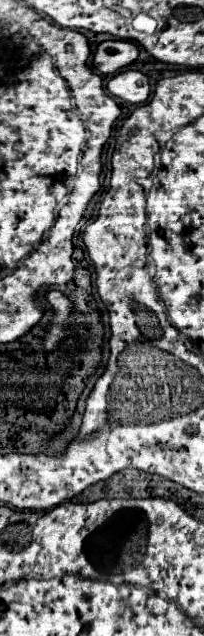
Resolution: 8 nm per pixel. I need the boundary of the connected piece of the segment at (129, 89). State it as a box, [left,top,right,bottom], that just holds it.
[108,69,150,105]

